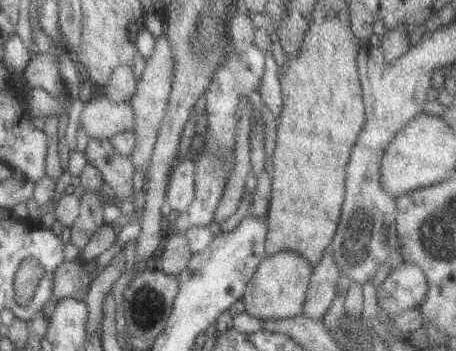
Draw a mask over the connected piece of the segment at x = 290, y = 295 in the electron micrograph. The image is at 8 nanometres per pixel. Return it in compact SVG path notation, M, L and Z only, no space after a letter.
M290 251L261 260L240 296L244 314L259 320L279 320L301 315L311 272L312 267L301 256Z

